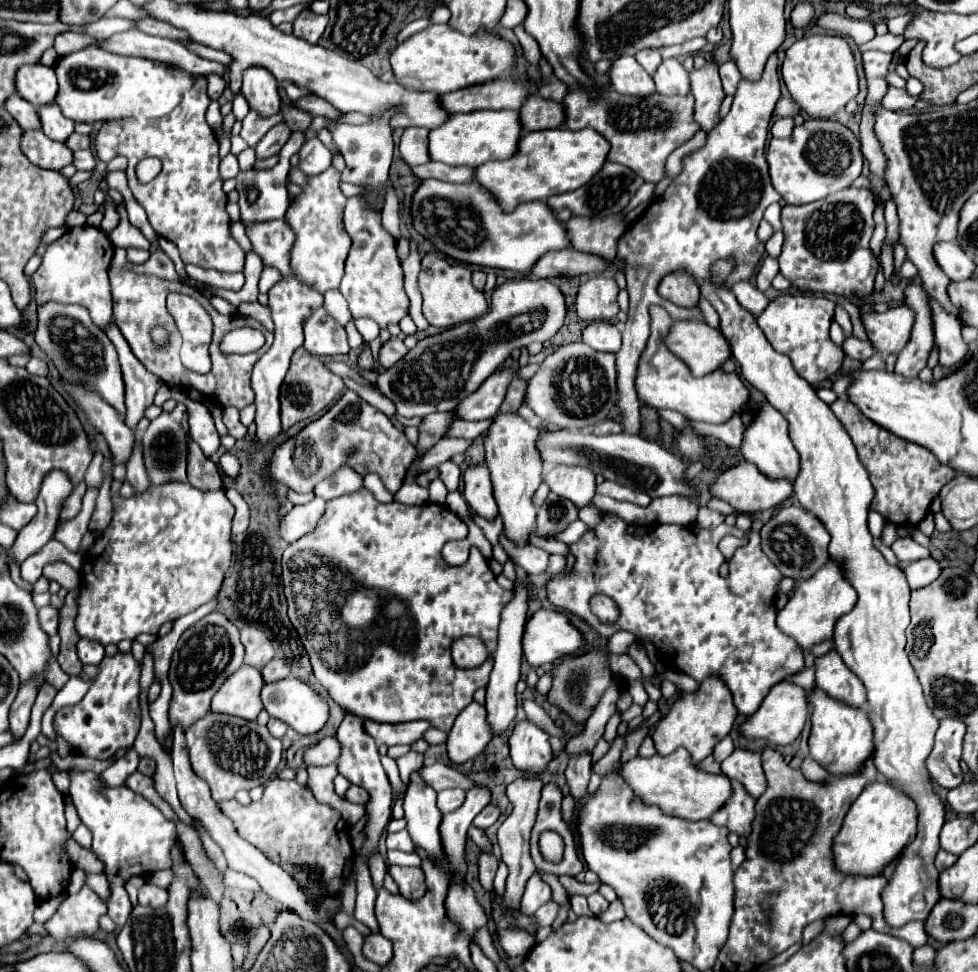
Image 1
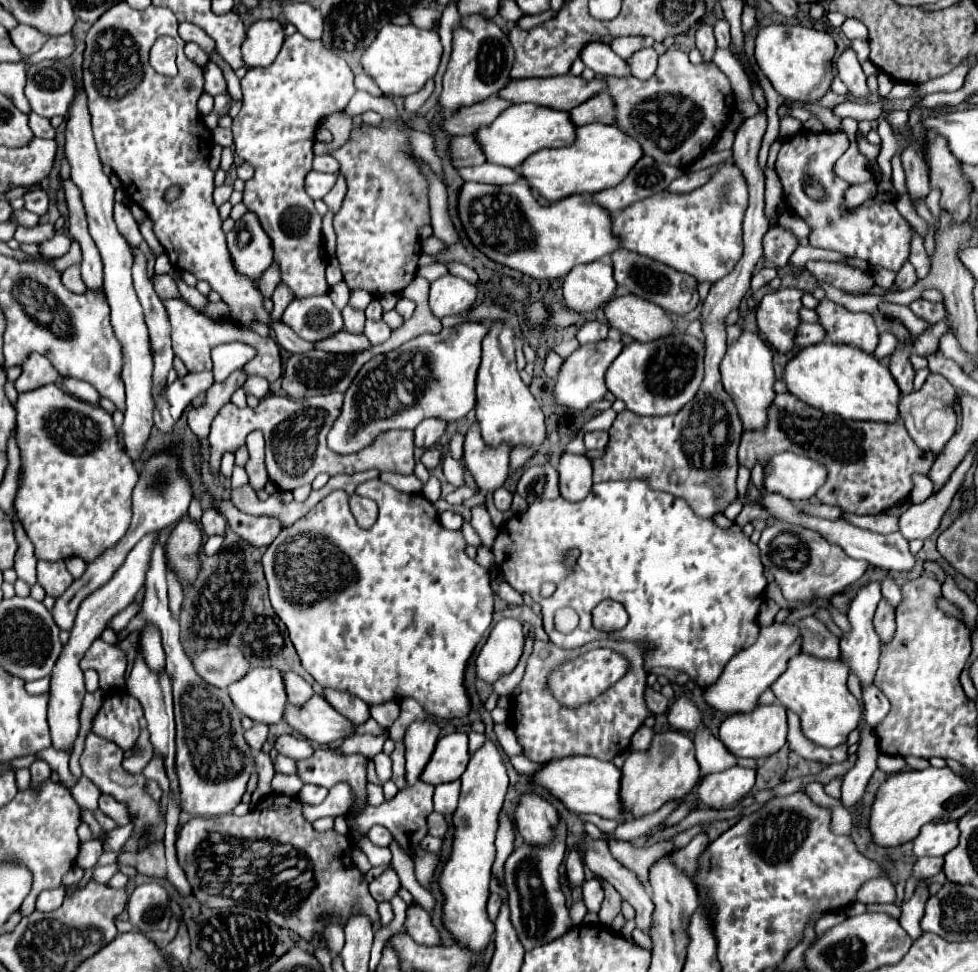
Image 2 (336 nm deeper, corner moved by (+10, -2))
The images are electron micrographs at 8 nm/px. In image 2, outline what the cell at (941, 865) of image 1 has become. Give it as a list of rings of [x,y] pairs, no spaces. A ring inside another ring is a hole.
[[[917,858],[917,862],[913,866],[913,874],[905,884],[905,898],[903,900],[909,900],[913,896],[915,884],[921,878],[931,878],[931,876],[939,874],[941,868],[943,868],[943,858]]]

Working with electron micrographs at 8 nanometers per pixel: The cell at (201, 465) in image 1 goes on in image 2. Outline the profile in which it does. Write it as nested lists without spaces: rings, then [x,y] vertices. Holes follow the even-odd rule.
[[[209,506],[209,508],[203,510],[201,526],[203,526],[203,530],[205,530],[207,536],[211,536],[211,534],[223,534],[225,520],[223,520],[223,516],[213,506]]]

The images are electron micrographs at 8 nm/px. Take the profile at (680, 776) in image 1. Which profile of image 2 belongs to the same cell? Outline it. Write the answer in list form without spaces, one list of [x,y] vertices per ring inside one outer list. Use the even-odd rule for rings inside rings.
[[[567,756],[559,760],[549,760],[545,768],[533,774],[535,782],[543,784],[553,796],[557,796],[571,812],[597,814],[601,818],[611,818],[617,822],[631,822],[635,816],[621,802],[621,770],[613,762],[603,762],[593,756]]]

